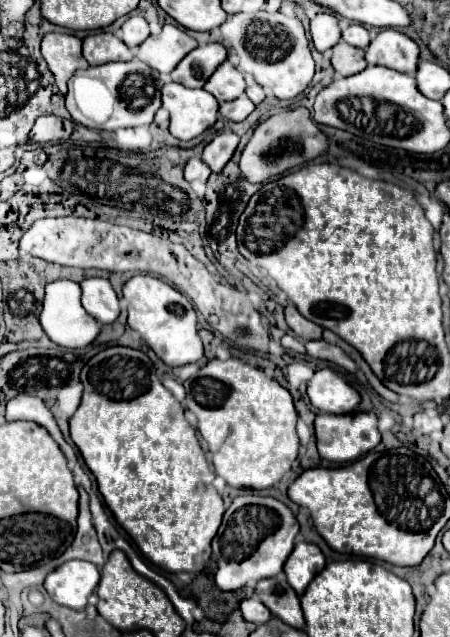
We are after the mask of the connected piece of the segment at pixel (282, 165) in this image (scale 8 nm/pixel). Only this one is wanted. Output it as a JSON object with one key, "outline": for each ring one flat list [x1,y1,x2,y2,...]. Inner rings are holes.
{"outline":[[306,108,284,110,256,126,254,136,242,152,240,170,248,182,264,184,270,178,278,178,294,166,302,166,308,160,314,160,322,152,326,152,326,136,318,130,316,122,310,118,310,112]]}

